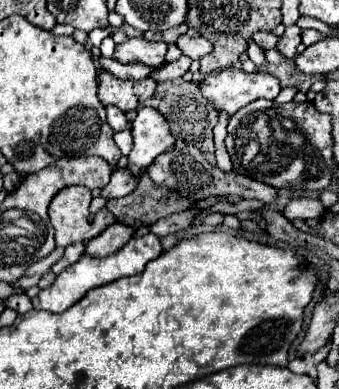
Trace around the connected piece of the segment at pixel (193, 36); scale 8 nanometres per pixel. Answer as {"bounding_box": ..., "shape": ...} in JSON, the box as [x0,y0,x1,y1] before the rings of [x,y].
{"bounding_box":[176,29,212,59],"shape":[[[188,29],[178,41],[176,41],[176,47],[190,59],[200,59],[204,57],[206,53],[212,51],[212,45],[210,41],[206,41],[196,29]]]}

